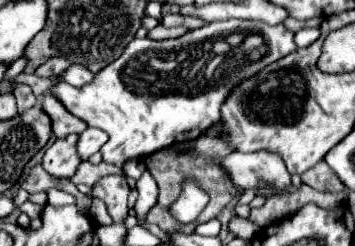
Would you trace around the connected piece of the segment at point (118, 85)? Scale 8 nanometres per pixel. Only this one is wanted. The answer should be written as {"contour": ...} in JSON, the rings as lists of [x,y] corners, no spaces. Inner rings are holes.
{"contour":[[[231,18],[231,20],[205,24],[203,28],[189,30],[183,36],[171,38],[171,40],[135,38],[125,48],[125,52],[113,64],[97,72],[89,84],[75,88],[75,86],[59,82],[51,88],[51,92],[59,96],[59,100],[65,104],[65,108],[69,108],[69,112],[75,112],[75,116],[81,116],[81,120],[85,120],[89,126],[101,128],[109,134],[109,142],[105,144],[105,148],[101,148],[103,160],[107,164],[115,164],[123,168],[127,160],[147,158],[153,152],[167,148],[171,144],[197,140],[207,128],[211,128],[219,120],[223,102],[243,80],[253,78],[265,66],[277,62],[279,58],[295,50],[297,46],[293,42],[293,32],[287,30],[283,24],[271,26],[257,20]],[[213,36],[217,42],[209,40]],[[167,54],[171,54],[171,60],[165,58]]]}

